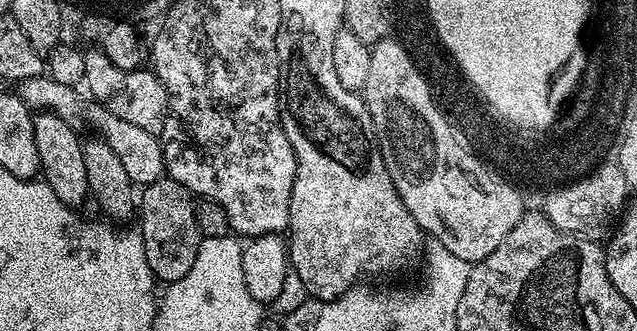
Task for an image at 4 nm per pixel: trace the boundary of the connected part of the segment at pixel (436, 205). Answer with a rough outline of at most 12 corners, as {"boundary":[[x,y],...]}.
{"boundary":[[397,44],[363,92],[426,236],[471,265],[527,206],[438,114]]}

